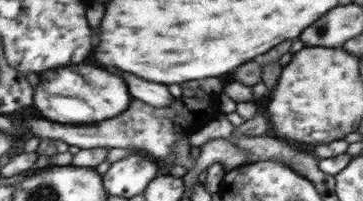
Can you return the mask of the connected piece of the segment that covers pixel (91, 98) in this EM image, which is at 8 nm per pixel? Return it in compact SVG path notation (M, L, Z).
M76 64L76 70L72 66L66 66L60 70L46 70L44 74L39 75L39 78L42 78L42 84L40 88L35 89L38 96L34 104L46 118L54 122L92 124L92 122L116 118L130 108L132 96L126 80L102 68L90 66L90 64Z

